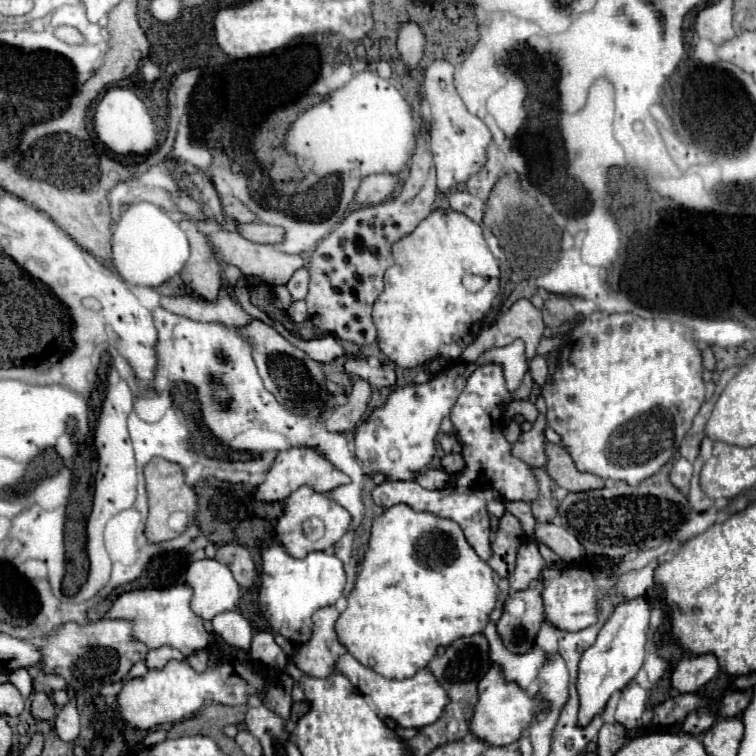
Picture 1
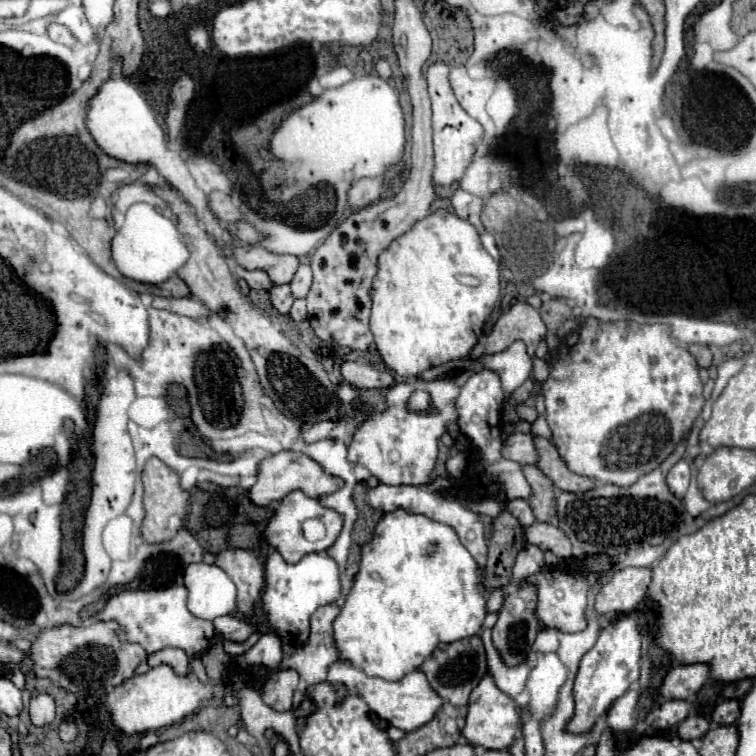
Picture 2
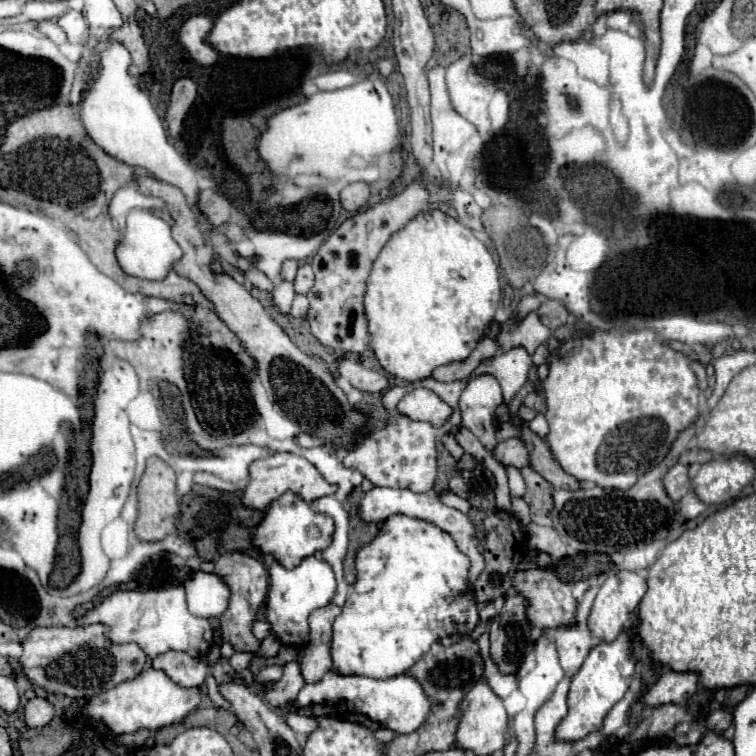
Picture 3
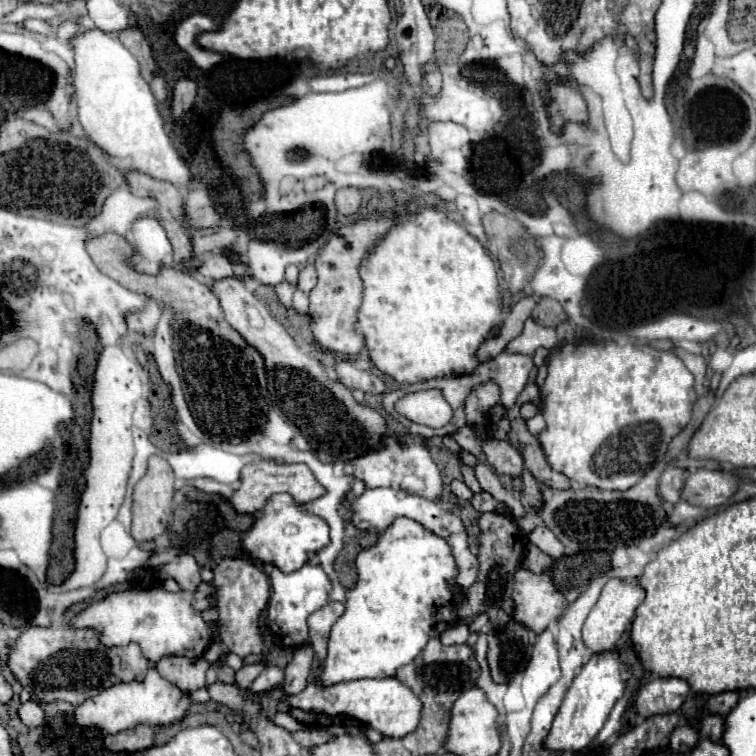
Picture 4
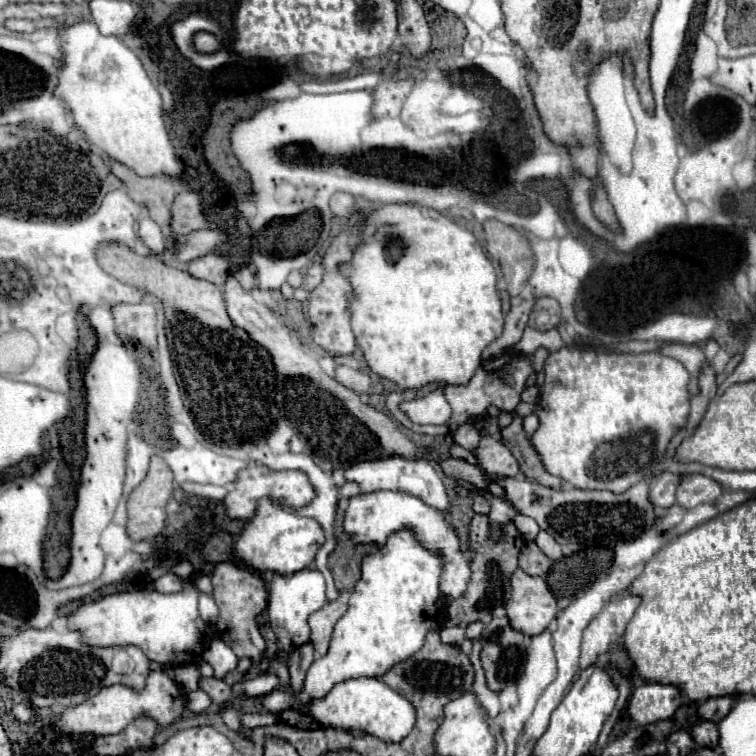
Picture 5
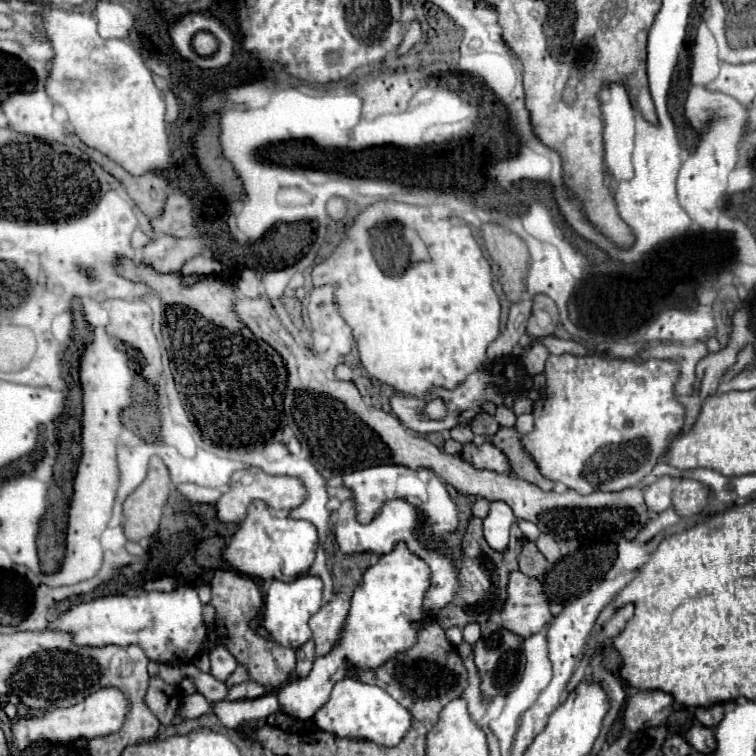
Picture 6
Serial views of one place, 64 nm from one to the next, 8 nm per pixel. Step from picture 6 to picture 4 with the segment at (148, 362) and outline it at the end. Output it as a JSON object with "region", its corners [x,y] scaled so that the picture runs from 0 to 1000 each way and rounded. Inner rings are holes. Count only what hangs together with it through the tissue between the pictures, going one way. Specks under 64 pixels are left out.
{"region":[[[198,397],[190,410],[169,418],[169,434],[175,439],[188,439],[193,444],[201,444],[201,439],[206,434],[206,426],[212,421],[212,413],[214,413],[214,407],[204,397]]]}

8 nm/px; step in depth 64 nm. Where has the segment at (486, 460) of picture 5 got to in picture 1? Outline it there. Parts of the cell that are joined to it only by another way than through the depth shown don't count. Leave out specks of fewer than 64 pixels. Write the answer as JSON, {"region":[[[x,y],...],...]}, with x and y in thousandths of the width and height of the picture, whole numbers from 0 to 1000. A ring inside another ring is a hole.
{"region":[[[714,548],[709,561],[704,563],[701,571],[693,571],[688,577],[688,582],[680,587],[680,603],[690,606],[693,611],[709,616],[709,619],[722,619],[722,595],[720,595],[720,587],[722,587],[722,579],[720,579],[720,566],[722,566],[722,550]]]}

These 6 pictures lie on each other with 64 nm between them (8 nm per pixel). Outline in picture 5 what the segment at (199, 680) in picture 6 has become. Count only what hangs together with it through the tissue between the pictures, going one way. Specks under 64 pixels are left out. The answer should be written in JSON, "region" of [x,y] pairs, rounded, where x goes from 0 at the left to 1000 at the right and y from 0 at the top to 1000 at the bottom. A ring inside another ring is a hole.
{"region":[[[267,897],[265,910],[280,923],[283,931],[296,931],[296,929],[304,929],[307,926],[307,910],[296,899]]]}

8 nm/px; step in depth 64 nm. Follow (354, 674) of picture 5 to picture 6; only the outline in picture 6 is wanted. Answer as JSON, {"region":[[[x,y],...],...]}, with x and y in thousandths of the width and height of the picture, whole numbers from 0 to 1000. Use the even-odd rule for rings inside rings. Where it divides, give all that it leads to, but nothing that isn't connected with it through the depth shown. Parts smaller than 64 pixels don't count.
{"region":[[[524,717],[519,730],[503,735],[497,746],[484,751],[481,767],[471,775],[463,794],[463,810],[444,857],[439,857],[431,868],[421,868],[407,894],[386,899],[368,913],[373,939],[394,952],[410,952],[434,929],[439,907],[458,897],[463,886],[503,884],[503,878],[511,878],[519,868],[545,857],[556,833],[577,820],[577,815],[561,804],[569,765],[569,749],[542,730],[534,717]]]}

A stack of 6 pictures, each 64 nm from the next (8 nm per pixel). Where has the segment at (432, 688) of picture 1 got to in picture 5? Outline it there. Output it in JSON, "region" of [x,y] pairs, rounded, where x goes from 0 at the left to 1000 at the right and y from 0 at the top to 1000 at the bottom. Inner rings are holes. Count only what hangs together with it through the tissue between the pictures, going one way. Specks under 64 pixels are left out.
{"region":[[[500,897],[455,899],[444,905],[429,923],[407,929],[405,939],[429,960],[442,960],[450,966],[476,963],[508,981],[529,981],[542,971],[550,955],[550,937],[545,929]],[[362,913],[357,918],[352,918],[349,923],[349,937],[357,942],[373,942],[384,937],[384,915],[381,913]]]}

